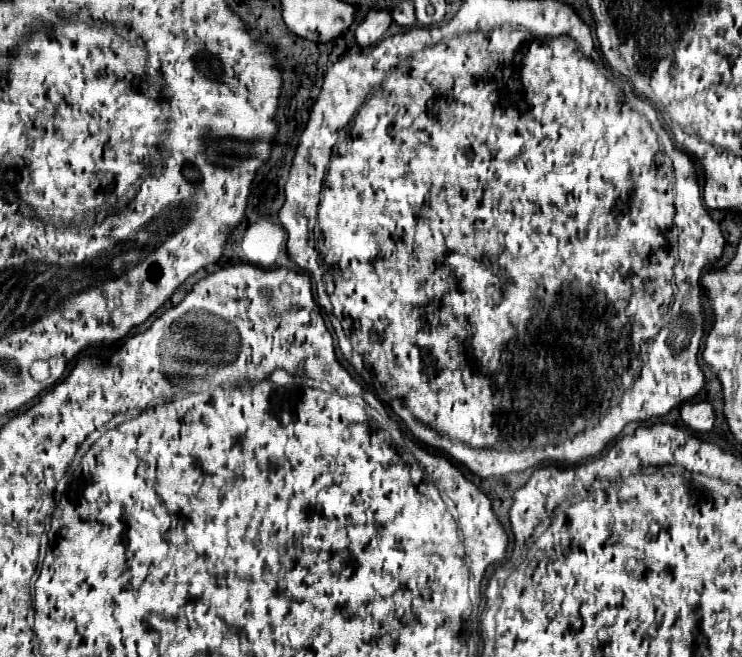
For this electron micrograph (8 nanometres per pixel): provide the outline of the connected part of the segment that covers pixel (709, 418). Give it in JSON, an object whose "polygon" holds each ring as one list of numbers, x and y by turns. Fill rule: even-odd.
{"polygon":[[709,401,701,403,685,403,681,407,681,419,683,423,695,431,695,433,707,433,713,429,715,423,715,411]]}

